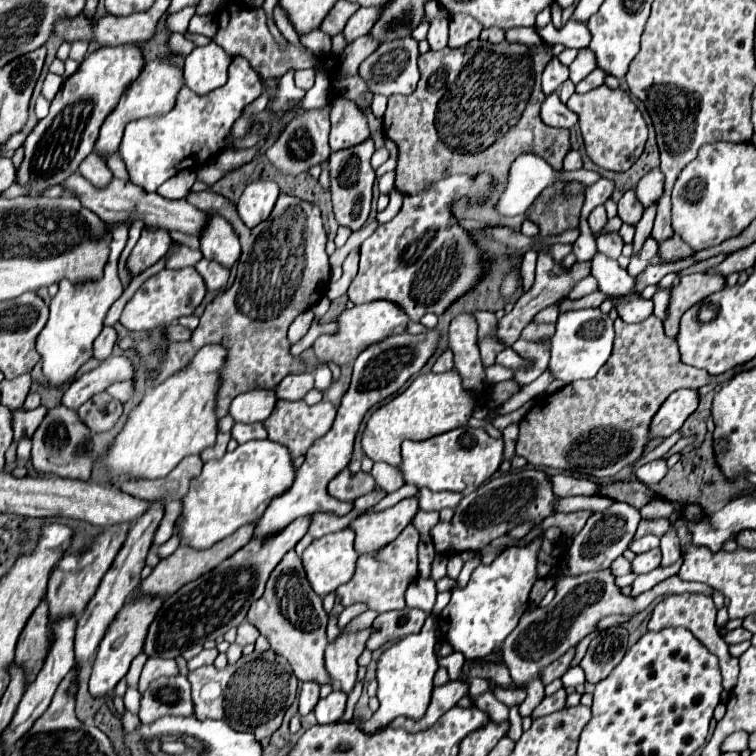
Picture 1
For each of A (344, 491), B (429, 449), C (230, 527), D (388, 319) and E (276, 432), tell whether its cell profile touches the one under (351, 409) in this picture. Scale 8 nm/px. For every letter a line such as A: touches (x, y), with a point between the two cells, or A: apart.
A: touches (332, 495)
B: apart
C: touches (278, 496)
D: touches (378, 341)
E: touches (324, 433)

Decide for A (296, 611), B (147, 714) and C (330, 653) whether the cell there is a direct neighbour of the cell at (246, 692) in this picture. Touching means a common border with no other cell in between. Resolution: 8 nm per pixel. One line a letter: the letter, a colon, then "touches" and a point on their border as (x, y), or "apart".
A: touches (287, 661)
B: touches (190, 694)
C: apart

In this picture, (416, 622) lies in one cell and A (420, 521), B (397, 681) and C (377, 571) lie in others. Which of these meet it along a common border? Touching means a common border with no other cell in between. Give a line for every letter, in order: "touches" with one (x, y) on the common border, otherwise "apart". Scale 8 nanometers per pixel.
A: apart
B: touches (413, 633)
C: touches (392, 609)

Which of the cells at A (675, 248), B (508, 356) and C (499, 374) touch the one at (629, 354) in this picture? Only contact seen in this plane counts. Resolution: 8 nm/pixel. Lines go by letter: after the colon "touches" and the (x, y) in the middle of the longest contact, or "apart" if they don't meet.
A: apart
B: apart
C: apart

